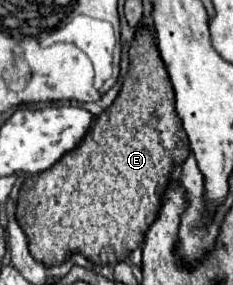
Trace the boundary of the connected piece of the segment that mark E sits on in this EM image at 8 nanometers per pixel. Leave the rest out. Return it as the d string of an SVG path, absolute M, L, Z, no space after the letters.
M139 27L129 49L129 73L113 105L95 117L73 155L65 153L53 167L25 179L19 189L17 221L29 239L31 255L53 265L79 251L101 263L101 251L111 249L117 261L125 261L143 243L175 169L189 153L155 37L151 29Z

